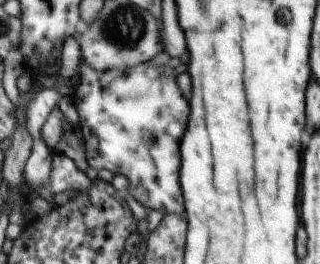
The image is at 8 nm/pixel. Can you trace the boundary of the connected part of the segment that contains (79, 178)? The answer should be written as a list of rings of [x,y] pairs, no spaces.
[[[62,153],[51,154],[50,169],[50,194],[60,193],[66,189],[75,191],[86,191],[92,185],[92,181],[86,177],[85,173],[78,171],[72,159],[65,157]]]

